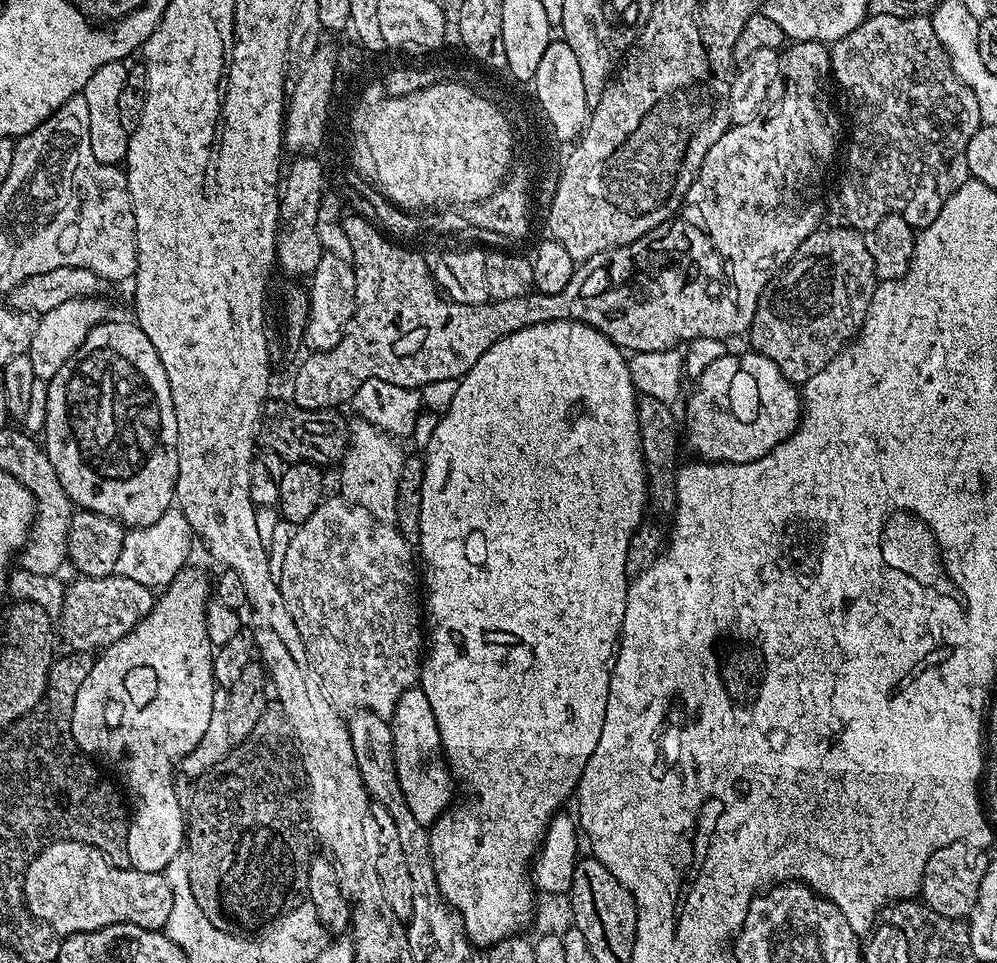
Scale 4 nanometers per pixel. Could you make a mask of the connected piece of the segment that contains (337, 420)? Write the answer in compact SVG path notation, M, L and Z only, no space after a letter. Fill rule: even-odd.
M275 398L269 399L262 409L259 439L264 439L263 447L267 451L278 454L286 462L305 460L308 464L327 466L328 463L339 461L348 447L350 435L349 421L344 421L336 410L313 410L298 408L295 403L283 404Z

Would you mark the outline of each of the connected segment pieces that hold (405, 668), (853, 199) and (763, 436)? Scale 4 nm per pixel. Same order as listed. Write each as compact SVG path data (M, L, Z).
M343 498L321 500L319 506L314 510L314 514L310 514L310 518L306 518L306 522L292 532L290 546L286 546L286 558L282 561L282 574L278 577L278 583L282 602L286 602L286 610L290 610L290 618L294 618L294 626L298 626L298 634L302 634L308 663L311 664L313 672L319 678L324 695L332 701L333 705L339 706L341 709L363 710L375 712L377 716L383 718L391 717L400 695L421 679L420 665L422 663L422 596L421 593L420 596L416 593L418 564L414 559L413 545L404 541L402 534L396 529L395 523L379 520L374 514L370 514L370 510L366 510L360 504L350 500Z
M869 15L846 38L837 40L831 45L832 53L832 74L831 79L840 83L845 94L848 95L848 102L852 106L852 122L856 128L852 132L852 145L848 148L848 165L844 168L844 177L840 180L840 197L837 198L837 208L832 212L831 223L838 228L850 228L853 230L867 230L878 226L882 218L887 216L901 216L906 218L906 222L914 230L919 230L930 226L934 218L944 211L946 198L958 190L968 181L968 163L966 162L966 150L972 135L976 129L981 127L979 116L979 102L975 100L975 94L969 88L961 84L959 78L955 76L951 62L943 46L935 36L932 29L931 19L927 15L918 16L874 16Z
M745 350L741 356L729 354L710 362L695 381L696 389L688 400L688 421L683 421L682 432L688 435L688 444L704 462L745 464L754 462L774 450L800 425L802 396L797 385L784 377L782 370L770 358Z

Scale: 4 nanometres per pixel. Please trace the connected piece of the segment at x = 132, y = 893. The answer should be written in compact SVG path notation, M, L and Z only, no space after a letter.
M53 840L24 871L24 904L33 920L50 926L61 938L115 924L160 930L166 918L170 918L170 886L166 886L166 878L159 872L114 866L89 844Z

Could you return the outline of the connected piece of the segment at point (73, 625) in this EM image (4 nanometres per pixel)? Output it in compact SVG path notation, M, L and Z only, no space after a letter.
M115 574L102 578L76 578L65 590L65 600L58 617L58 632L59 635L60 632L64 635L64 640L72 652L92 654L107 648L109 644L132 631L139 620L146 618L153 603L153 589L134 582L133 579Z

